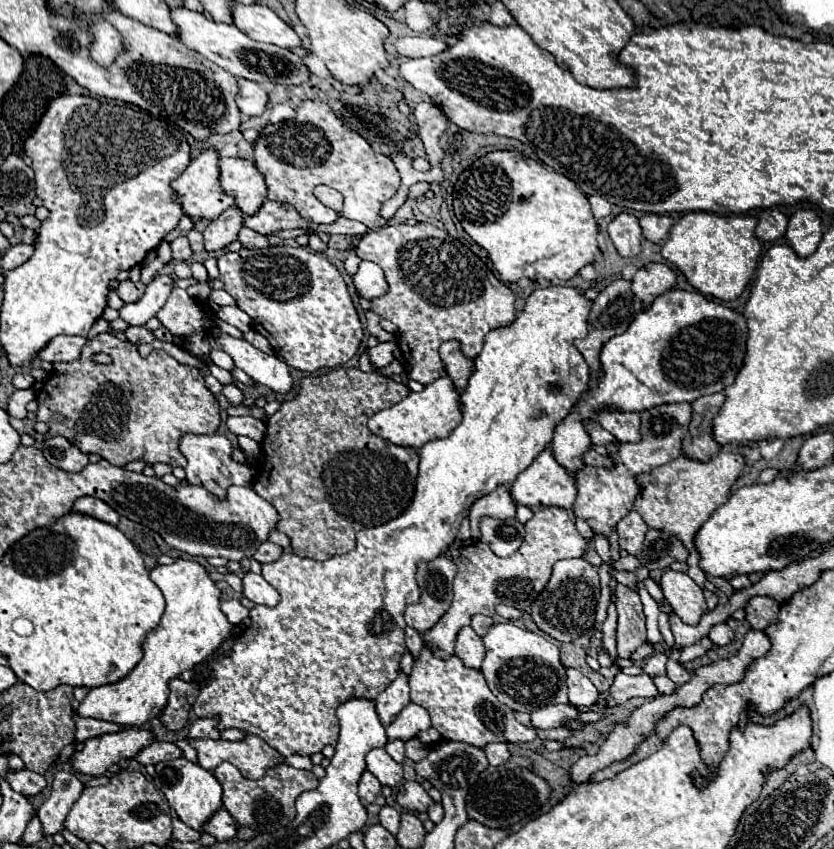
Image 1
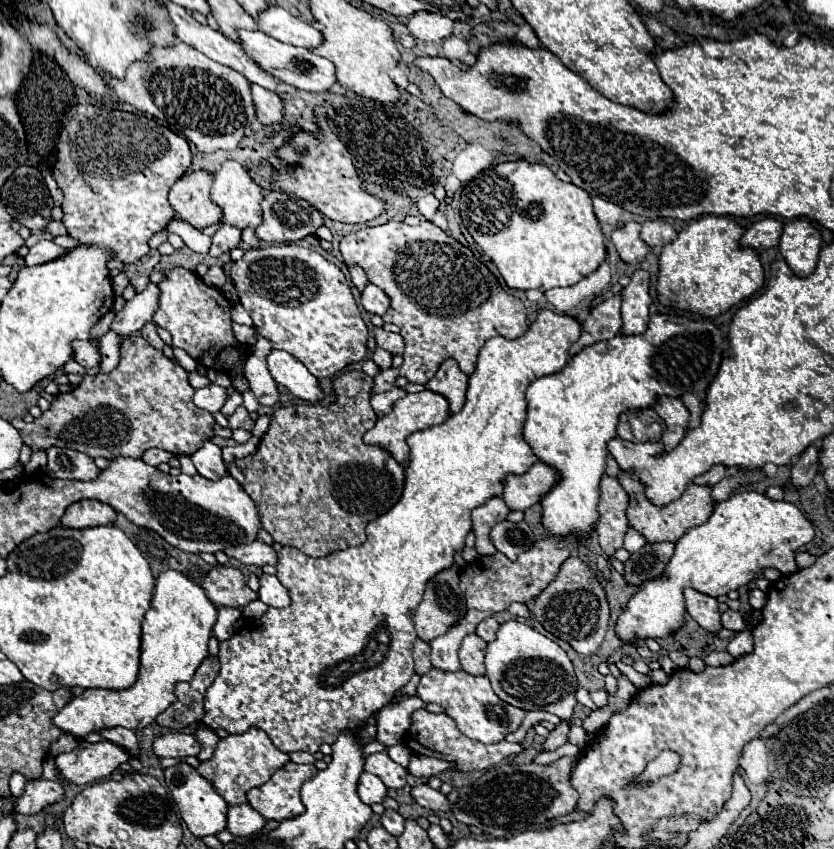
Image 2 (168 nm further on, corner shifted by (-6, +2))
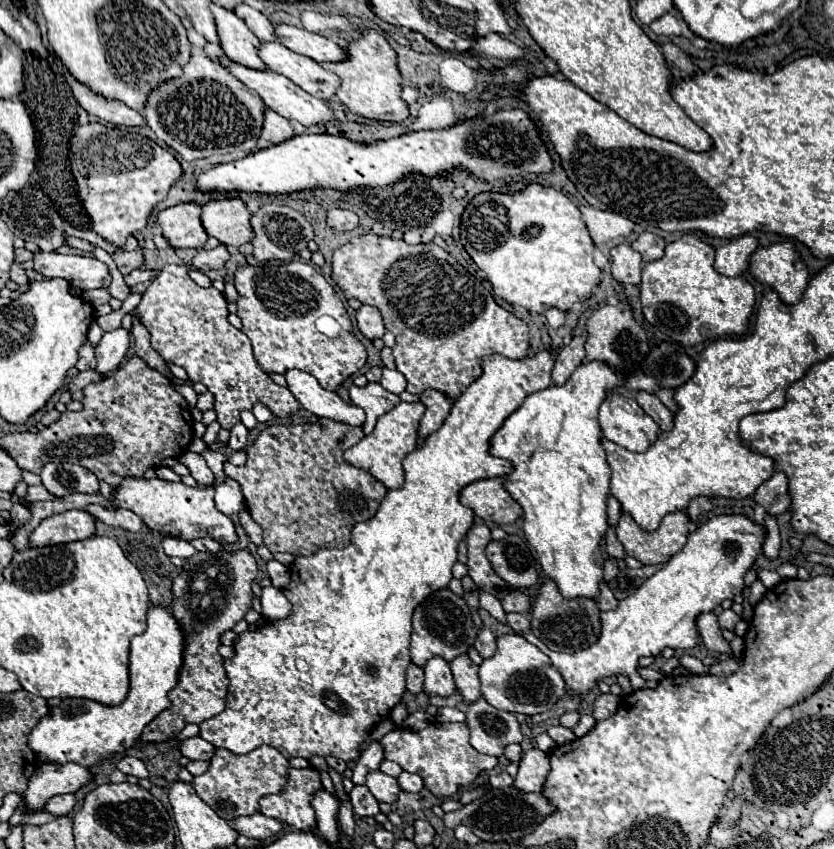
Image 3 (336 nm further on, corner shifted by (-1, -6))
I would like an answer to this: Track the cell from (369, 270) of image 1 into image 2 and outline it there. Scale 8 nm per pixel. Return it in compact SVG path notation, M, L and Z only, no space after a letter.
M367 284L367 288L361 292L361 304L369 314L383 316L387 312L387 308L389 308L389 298L377 286Z

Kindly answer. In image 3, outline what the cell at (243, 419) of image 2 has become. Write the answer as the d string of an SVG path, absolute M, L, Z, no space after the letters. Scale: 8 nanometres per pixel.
M164 266L130 314L136 314L148 328L152 348L164 360L182 366L192 382L202 382L214 394L216 420L224 430L232 430L240 422L240 410L252 410L254 402L266 404L278 418L286 418L300 408L288 388L274 384L258 368L248 336L228 322L224 294L194 284L186 266Z

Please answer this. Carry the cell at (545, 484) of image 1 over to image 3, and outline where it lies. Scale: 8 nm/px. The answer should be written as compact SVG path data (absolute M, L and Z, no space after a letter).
M488 478L468 484L460 492L460 500L486 522L512 524L522 516L520 504L506 490L506 478Z

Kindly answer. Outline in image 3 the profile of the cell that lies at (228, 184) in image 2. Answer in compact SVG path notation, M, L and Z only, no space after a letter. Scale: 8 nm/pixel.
M238 196L210 200L202 206L202 224L208 236L214 236L226 246L252 242L254 230L250 226L250 218L252 214Z

